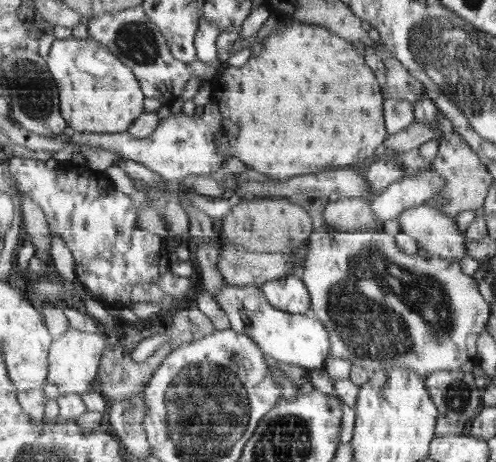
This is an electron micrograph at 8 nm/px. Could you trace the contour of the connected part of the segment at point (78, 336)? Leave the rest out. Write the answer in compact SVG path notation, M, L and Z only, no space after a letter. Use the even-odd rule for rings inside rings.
M70 328L57 338L53 338L50 348L50 371L43 387L45 395L53 400L66 393L86 394L97 385L102 356L107 348L105 334Z

